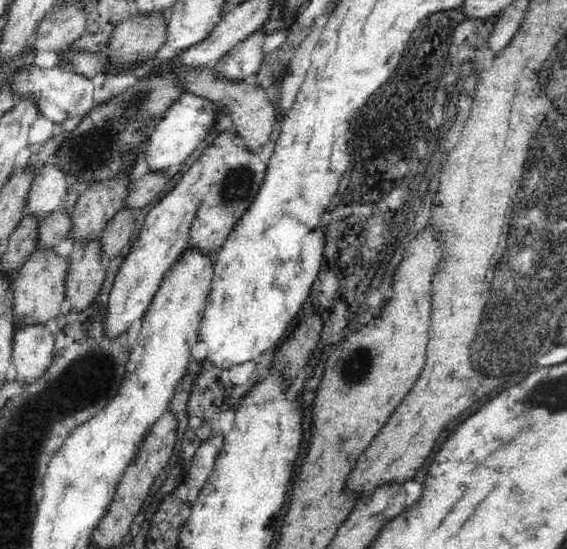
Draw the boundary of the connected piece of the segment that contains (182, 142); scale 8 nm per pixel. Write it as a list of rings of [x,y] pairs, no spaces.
[[[184,92],[173,102],[167,112],[159,118],[155,128],[147,138],[147,143],[143,146],[147,153],[143,157],[149,164],[151,171],[167,170],[174,171],[184,164],[190,154],[199,146],[199,142],[204,140],[211,128],[215,126],[217,108],[211,99],[203,98],[201,95]]]

